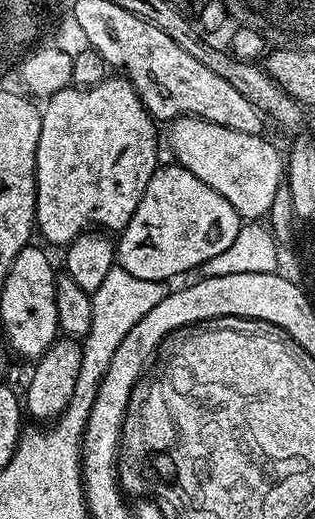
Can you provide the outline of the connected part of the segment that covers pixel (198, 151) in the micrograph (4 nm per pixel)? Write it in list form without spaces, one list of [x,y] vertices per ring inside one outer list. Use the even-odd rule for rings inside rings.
[[[181,116],[170,128],[171,148],[178,163],[225,197],[244,221],[255,222],[268,215],[277,188],[285,180],[285,160],[267,138],[241,134],[200,116]]]

